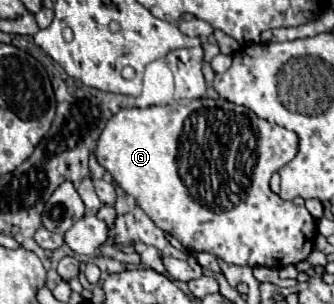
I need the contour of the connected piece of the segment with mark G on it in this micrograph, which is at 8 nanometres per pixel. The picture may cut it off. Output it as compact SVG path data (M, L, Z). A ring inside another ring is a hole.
M196 99L190 105L154 105L154 107L146 107L146 109L138 109L138 107L130 107L130 109L120 109L120 113L112 115L106 123L106 127L100 133L98 145L96 145L96 161L114 177L114 181L136 199L138 207L144 209L144 213L156 223L156 227L160 227L164 233L170 233L172 237L176 237L188 251L198 253L198 251L206 251L212 253L220 259L224 259L226 263L234 263L234 265L248 265L248 267L256 267L256 265L264 265L264 267L274 267L274 269L282 269L286 265L296 265L298 261L304 261L310 251L314 249L314 239L316 239L316 223L312 219L312 215L306 211L306 207L298 207L292 201L284 201L280 199L276 193L272 193L270 189L270 177L272 173L276 173L280 167L284 167L288 161L292 161L298 153L298 137L296 133L276 125L276 123L268 123L260 117L256 117L250 109L246 107L238 107L226 99Z

